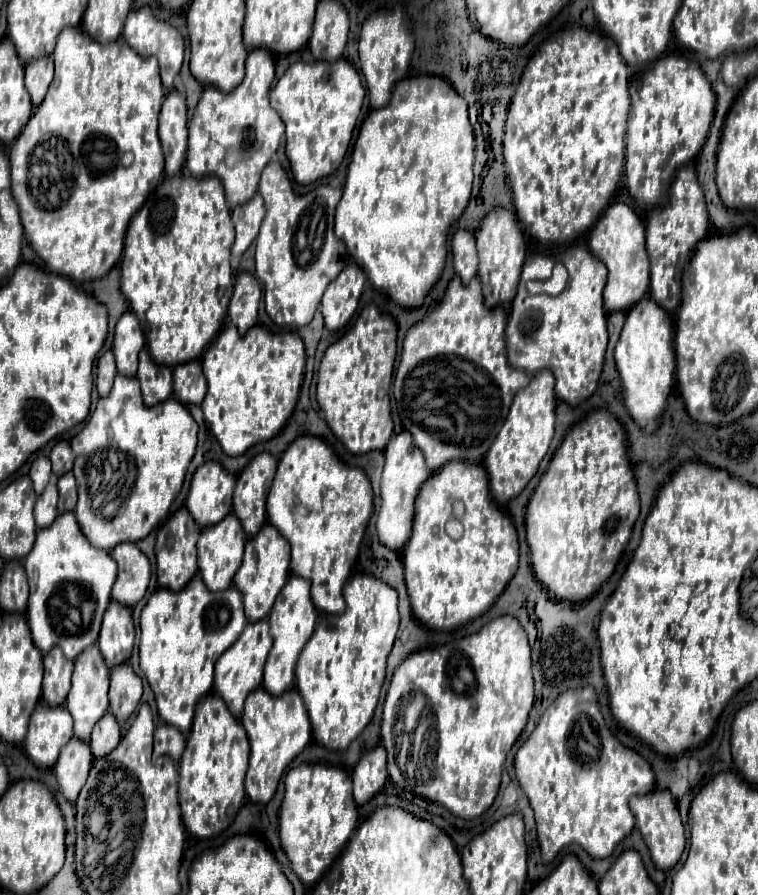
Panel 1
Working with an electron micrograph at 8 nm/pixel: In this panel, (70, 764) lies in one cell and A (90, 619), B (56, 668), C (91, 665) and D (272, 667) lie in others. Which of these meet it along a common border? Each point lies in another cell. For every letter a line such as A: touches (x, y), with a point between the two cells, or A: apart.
A: apart
B: apart
C: touches (81, 739)
D: apart

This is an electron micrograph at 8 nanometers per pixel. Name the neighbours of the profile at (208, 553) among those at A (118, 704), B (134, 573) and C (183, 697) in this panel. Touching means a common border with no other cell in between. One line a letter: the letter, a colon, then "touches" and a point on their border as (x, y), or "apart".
A: apart
B: apart
C: touches (210, 589)

